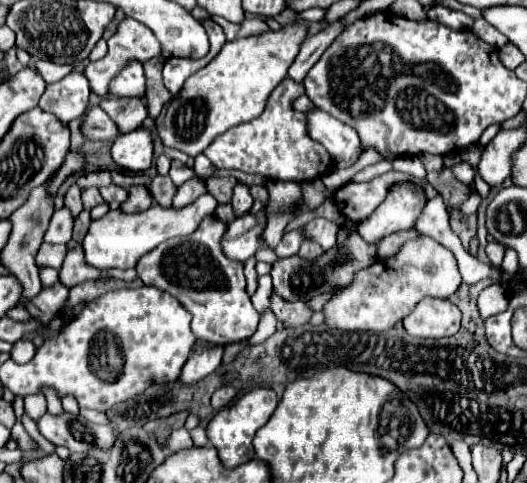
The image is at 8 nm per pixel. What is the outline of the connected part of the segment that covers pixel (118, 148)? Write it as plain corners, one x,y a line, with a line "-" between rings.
148,128
132,130
130,134
122,134
114,140
112,158
118,166
126,170
132,172
148,170
152,164
152,156
154,156
154,140

